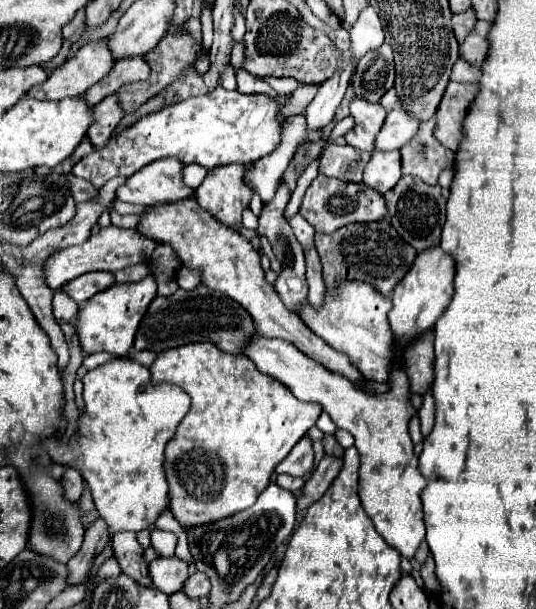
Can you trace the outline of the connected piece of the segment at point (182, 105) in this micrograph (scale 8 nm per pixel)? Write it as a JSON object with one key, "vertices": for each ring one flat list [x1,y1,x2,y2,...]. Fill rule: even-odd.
{"vertices":[[216,88,214,92,208,92,204,96,188,98,188,100,182,100,178,104,170,104,166,108,160,108,152,114,146,114,144,118,136,120,132,126,114,134,102,148,84,156,72,168,72,174,76,178,92,180,94,186,102,188,110,178,114,178,114,176,128,178,136,170,140,170,142,166,146,166,158,158,166,158,166,156,174,156,186,166,188,164,200,164,204,168,214,168,214,166,222,166,222,164,230,164,230,162,248,164,248,162,256,162,256,160,268,156,280,144,282,126,284,126,284,120,278,122,276,100,272,100,268,96,260,96,260,94,248,94,246,96,240,92,228,92,224,88]]}

